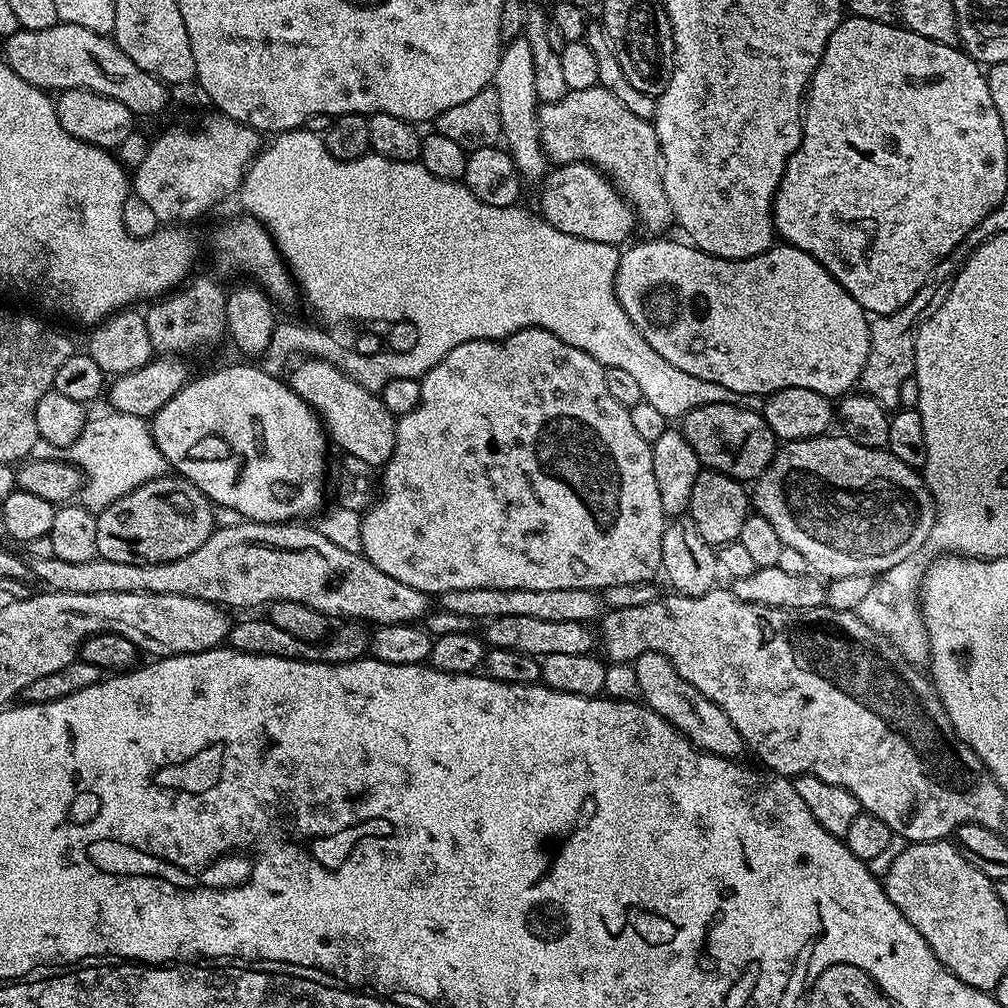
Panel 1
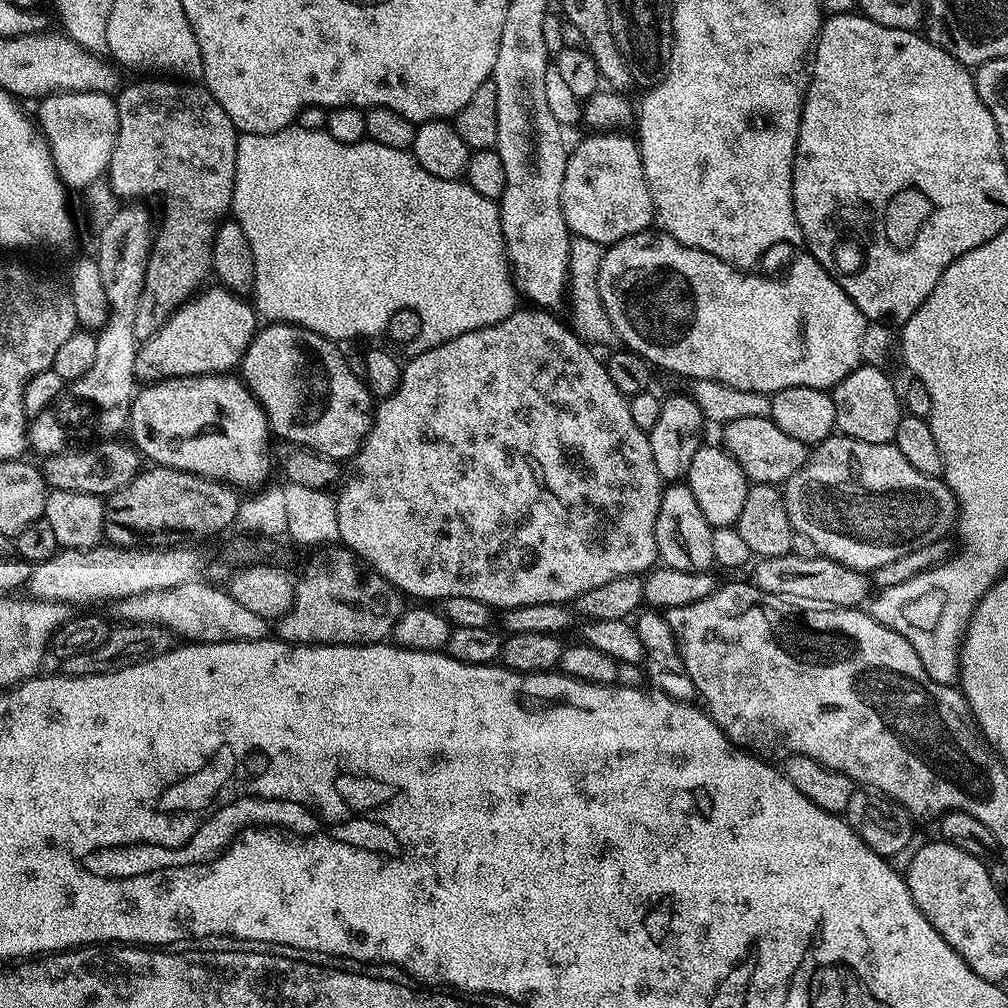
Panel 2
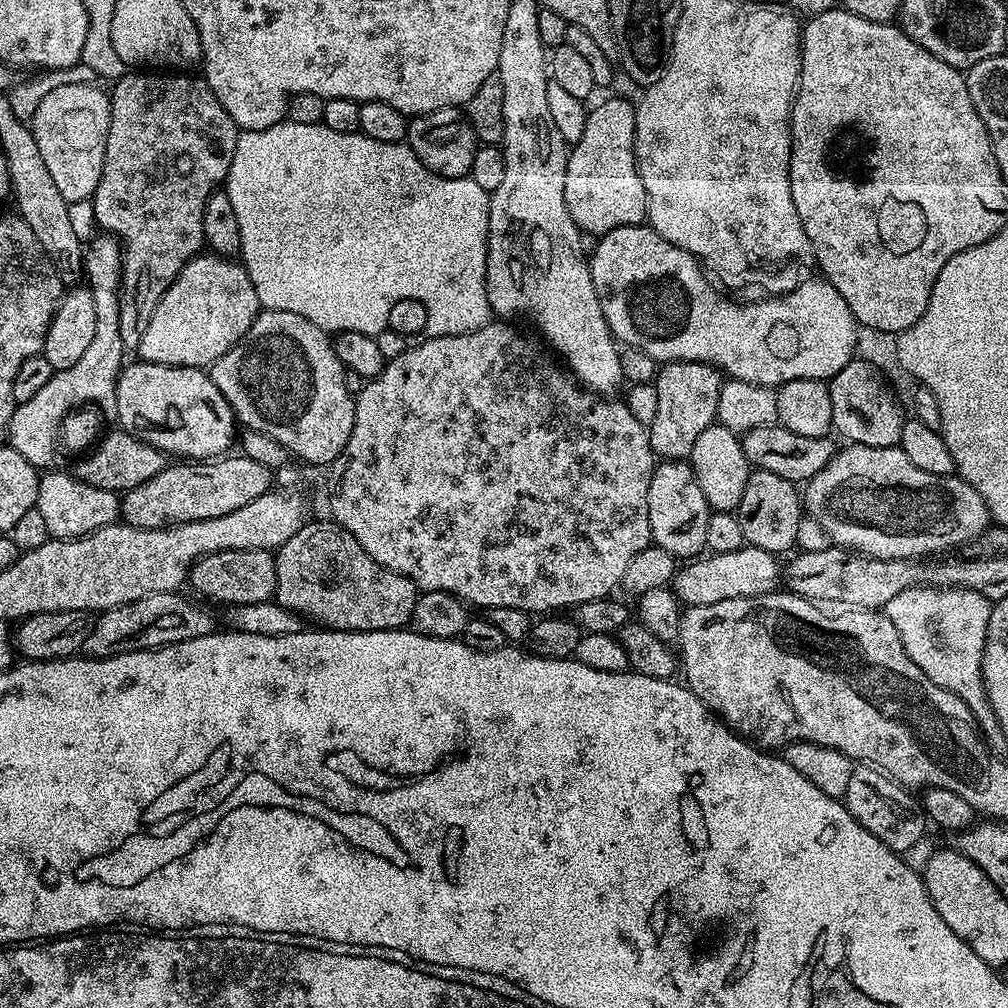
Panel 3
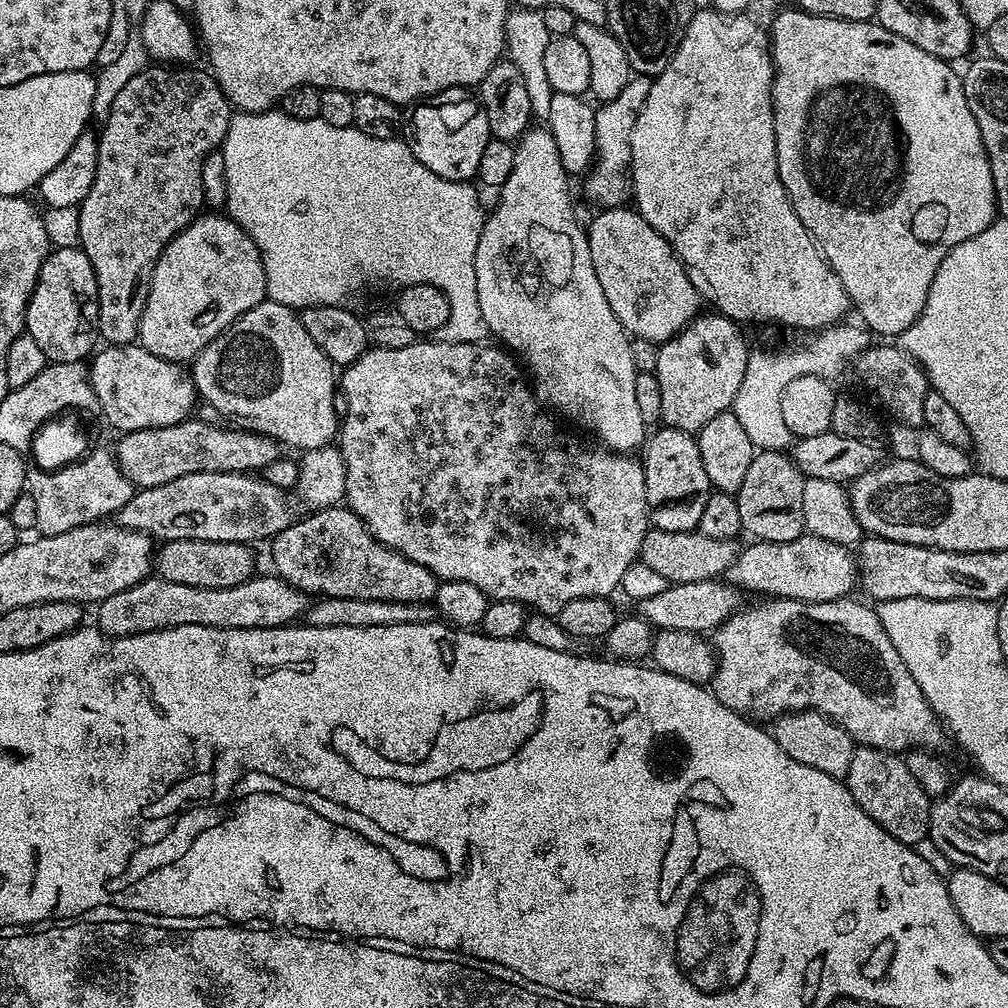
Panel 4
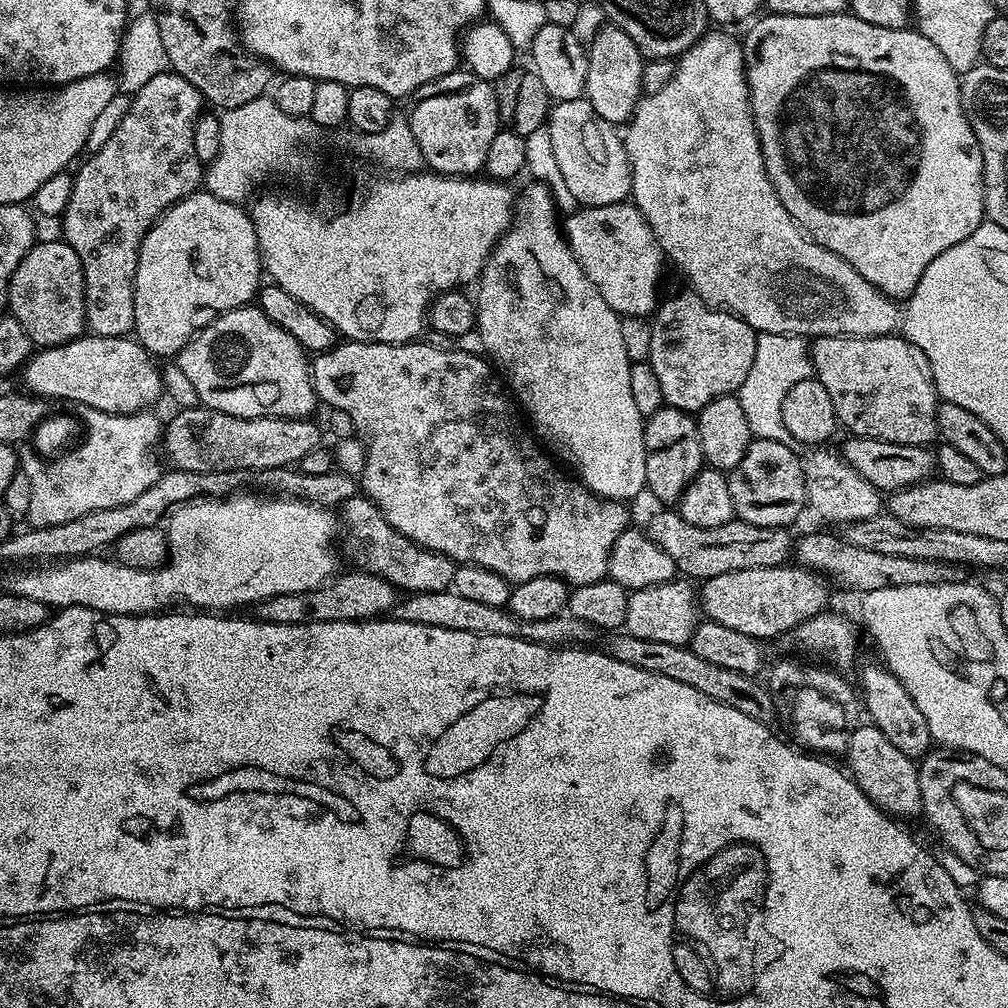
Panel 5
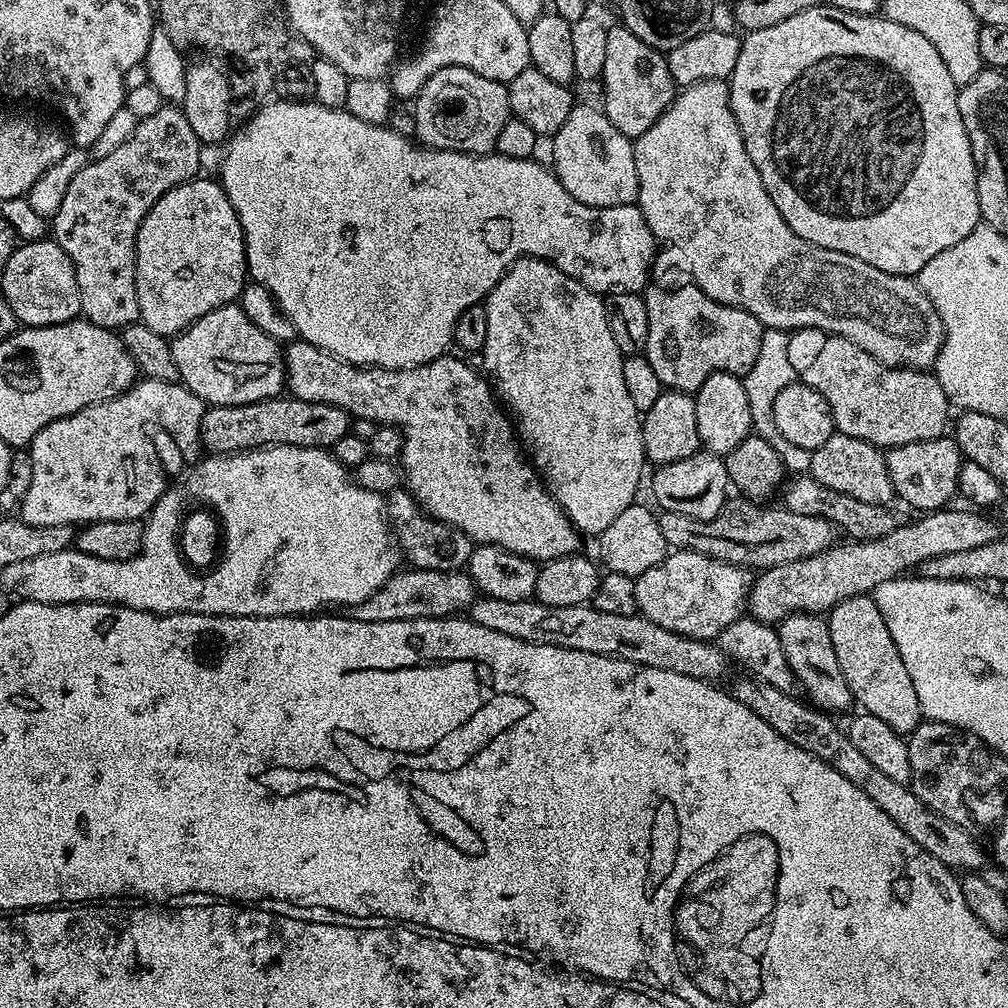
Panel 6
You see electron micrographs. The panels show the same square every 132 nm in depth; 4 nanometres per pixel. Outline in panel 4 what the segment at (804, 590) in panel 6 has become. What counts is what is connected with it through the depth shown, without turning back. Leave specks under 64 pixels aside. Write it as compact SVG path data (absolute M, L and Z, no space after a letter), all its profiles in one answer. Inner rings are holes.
M723 579L703 580L702 582L686 582L685 584L669 584L662 594L654 594L654 598L642 598L635 601L635 611L653 629L690 630L701 634L715 633L735 612L742 607L742 592Z

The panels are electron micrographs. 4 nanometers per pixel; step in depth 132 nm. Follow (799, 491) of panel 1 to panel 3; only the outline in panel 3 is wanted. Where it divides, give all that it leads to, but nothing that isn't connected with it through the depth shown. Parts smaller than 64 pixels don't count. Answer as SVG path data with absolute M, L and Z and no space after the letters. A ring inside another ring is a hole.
M848 444L841 447L832 461L803 485L802 504L807 515L814 517L826 530L833 545L883 560L932 558L935 552L944 552L947 548L956 550L967 540L976 540L990 527L988 503L974 486L955 474L939 476L918 470L898 446L879 448Z

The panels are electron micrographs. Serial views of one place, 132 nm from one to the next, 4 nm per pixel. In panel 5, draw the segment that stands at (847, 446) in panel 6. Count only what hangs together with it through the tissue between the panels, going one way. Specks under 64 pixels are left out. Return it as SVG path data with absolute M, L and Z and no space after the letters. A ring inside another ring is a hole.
M820 446L807 453L804 460L804 477L806 478L806 494L808 504L824 520L833 520L839 526L847 526L881 515L882 493L874 487L854 466L844 460L839 451L831 452L831 447Z

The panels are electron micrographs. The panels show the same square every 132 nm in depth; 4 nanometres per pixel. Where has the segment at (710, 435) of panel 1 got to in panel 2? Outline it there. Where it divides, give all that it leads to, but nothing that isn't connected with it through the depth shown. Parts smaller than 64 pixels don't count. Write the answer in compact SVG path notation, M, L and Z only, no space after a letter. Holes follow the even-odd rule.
M766 416L758 418L734 418L734 422L723 425L724 441L722 447L742 466L752 484L783 485L793 476L810 455L809 445L798 442L798 438L790 438L778 430L778 426Z

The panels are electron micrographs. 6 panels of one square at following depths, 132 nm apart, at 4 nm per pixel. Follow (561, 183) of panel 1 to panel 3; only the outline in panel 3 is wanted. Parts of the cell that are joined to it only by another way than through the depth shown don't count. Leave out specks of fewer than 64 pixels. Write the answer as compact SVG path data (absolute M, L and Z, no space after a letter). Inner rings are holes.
M612 96L601 104L592 104L586 118L586 130L582 130L582 138L571 145L566 162L566 210L570 210L570 218L574 218L581 233L593 232L599 238L610 230L618 230L618 226L640 226L648 218L648 199L646 186L642 186L640 171L636 165L636 104L623 100L620 96Z

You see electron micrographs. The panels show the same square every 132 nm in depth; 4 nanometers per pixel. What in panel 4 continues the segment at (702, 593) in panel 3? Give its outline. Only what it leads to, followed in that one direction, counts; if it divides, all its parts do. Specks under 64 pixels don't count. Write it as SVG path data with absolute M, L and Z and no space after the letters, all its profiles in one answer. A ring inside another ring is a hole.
M805 532L790 542L770 543L768 541L753 541L752 545L744 547L737 553L737 558L725 572L727 583L741 591L758 592L761 596L775 599L814 602L834 601L847 597L852 588L855 589L858 580L858 565L853 553L842 544L827 542L809 532Z

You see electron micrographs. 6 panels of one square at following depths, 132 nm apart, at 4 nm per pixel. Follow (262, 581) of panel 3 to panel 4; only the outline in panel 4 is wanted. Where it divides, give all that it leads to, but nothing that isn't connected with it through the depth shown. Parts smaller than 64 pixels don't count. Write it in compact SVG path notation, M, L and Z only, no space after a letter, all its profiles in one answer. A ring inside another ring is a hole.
M166 540L155 549L154 572L161 580L182 582L182 586L199 588L229 588L251 580L256 568L253 549L238 542L209 540Z

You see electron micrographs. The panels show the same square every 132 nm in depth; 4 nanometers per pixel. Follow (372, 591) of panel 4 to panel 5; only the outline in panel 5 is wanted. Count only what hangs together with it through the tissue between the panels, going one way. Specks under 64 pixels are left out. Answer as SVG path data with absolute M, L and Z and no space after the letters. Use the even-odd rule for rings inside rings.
M357 494L342 505L338 512L342 521L344 552L353 560L357 569L373 572L396 585L401 593L446 592L451 589L456 561L441 552L420 548L413 540L406 538L377 510L375 504L363 494Z

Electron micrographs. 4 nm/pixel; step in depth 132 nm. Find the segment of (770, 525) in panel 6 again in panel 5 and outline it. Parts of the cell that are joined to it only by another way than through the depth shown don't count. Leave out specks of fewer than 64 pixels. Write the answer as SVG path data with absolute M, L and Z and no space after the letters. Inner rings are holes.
M660 511L664 512L656 512L648 520L648 525L646 525L648 537L658 546L662 546L662 550L666 550L666 554L670 554L670 558L674 558L674 566L681 577L691 578L696 582L709 580L718 574L730 574L730 570L750 570L758 566L778 566L785 563L794 552L794 536L791 536L791 531L788 528L759 528L735 518L726 522L726 526L703 528L702 526L690 526L690 522L686 522L686 518L682 518L679 511Z

